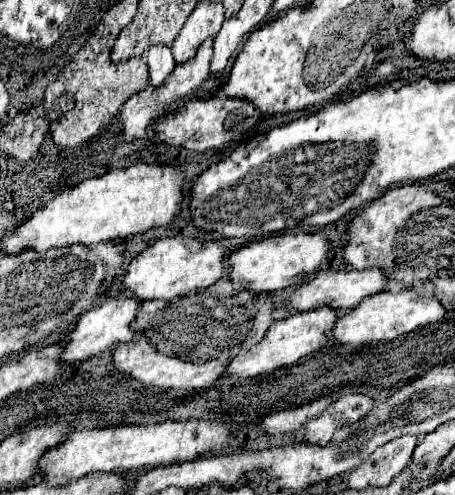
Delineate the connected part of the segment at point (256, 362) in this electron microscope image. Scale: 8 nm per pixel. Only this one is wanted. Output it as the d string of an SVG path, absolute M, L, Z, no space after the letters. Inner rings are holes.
M315 309L315 311L307 311L307 313L299 313L293 315L289 319L281 319L281 321L273 321L269 331L265 333L263 341L259 341L257 345L253 345L247 351L241 351L227 367L227 375L231 377L239 377L239 379L251 379L263 373L271 373L279 367L289 367L293 363L297 363L301 357L305 355L313 355L315 351L319 351L323 345L329 343L329 339L325 337L325 331L337 321L337 311L333 309Z

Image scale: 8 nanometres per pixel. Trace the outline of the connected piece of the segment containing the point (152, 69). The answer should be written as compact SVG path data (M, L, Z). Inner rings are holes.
M167 45L151 47L147 51L147 63L149 63L149 83L153 87L159 87L171 75L171 71L175 67L171 47L167 47Z

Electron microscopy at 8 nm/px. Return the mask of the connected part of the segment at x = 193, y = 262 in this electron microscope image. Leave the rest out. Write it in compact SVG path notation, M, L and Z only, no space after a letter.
M181 235L159 239L157 243L143 249L139 255L131 259L123 279L123 289L131 291L131 295L139 301L171 299L175 295L209 287L213 285L213 281L225 277L223 273L225 259L227 259L225 247L219 241L197 241L185 239Z

